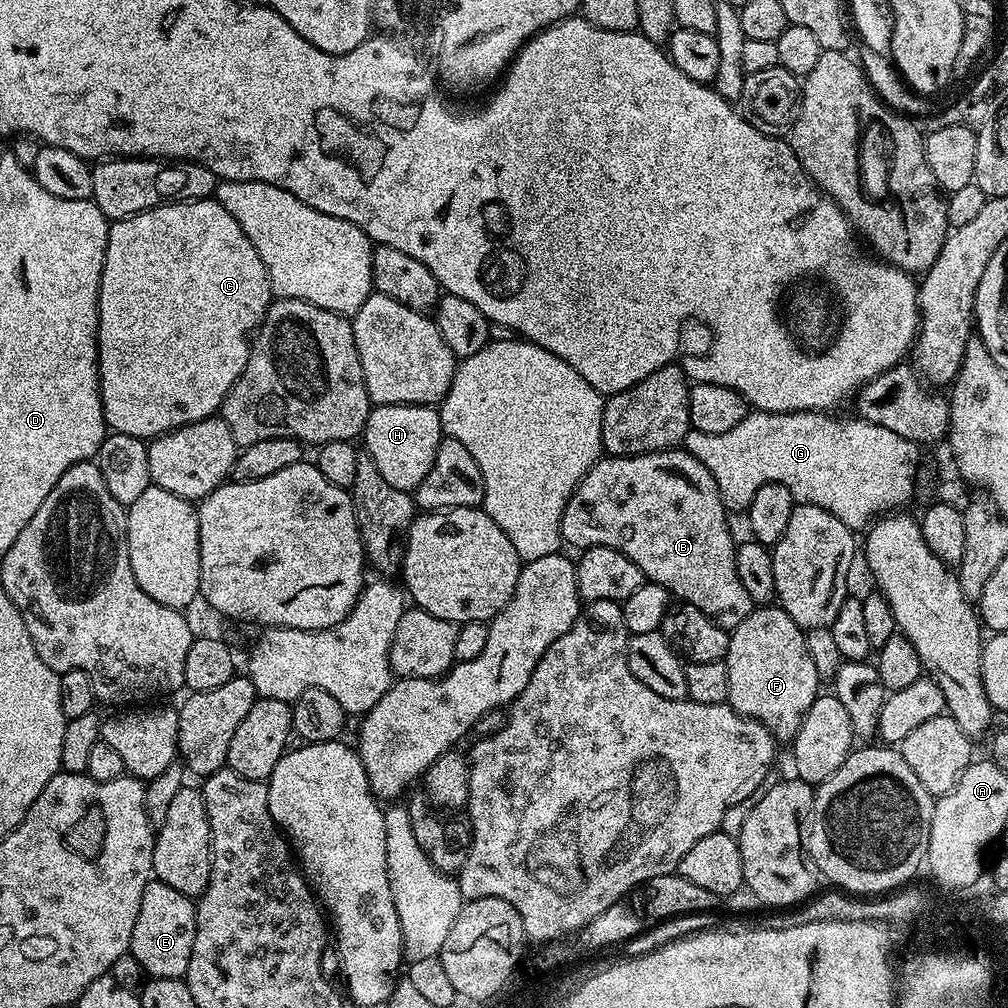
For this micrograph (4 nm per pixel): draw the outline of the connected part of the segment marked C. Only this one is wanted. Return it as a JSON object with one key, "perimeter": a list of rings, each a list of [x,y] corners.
{"perimeter":[[[215,198],[207,200],[189,200],[178,204],[163,204],[157,208],[151,208],[145,212],[134,214],[125,220],[114,220],[108,225],[108,241],[106,242],[106,258],[102,266],[102,282],[100,283],[100,293],[98,294],[98,358],[100,359],[100,397],[102,398],[102,410],[104,411],[104,423],[112,432],[121,432],[122,434],[130,434],[134,438],[145,442],[151,441],[157,436],[161,436],[163,432],[169,432],[175,428],[181,428],[187,424],[193,424],[199,420],[205,420],[208,416],[217,415],[220,407],[224,404],[226,394],[234,386],[234,382],[242,374],[242,370],[248,361],[248,350],[250,347],[250,337],[260,326],[260,320],[266,314],[269,304],[274,299],[274,293],[270,286],[270,278],[266,274],[266,266],[262,266],[262,258],[258,258],[258,250],[254,250],[250,238],[246,238],[246,234],[242,230],[242,226],[238,226],[238,222],[234,222],[234,218],[226,209],[223,208]]]}

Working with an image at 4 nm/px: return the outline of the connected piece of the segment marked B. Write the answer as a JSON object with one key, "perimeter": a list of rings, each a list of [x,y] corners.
{"perimeter":[[[677,446],[663,452],[647,452],[641,456],[605,455],[597,460],[596,465],[580,479],[579,486],[574,490],[574,494],[564,511],[564,521],[560,523],[560,534],[563,543],[565,545],[573,544],[576,550],[593,548],[594,546],[606,546],[618,550],[622,554],[626,554],[626,558],[630,558],[630,562],[634,562],[634,566],[638,566],[638,570],[642,570],[645,581],[660,584],[677,601],[698,606],[698,610],[702,610],[707,616],[713,618],[729,616],[732,622],[739,622],[745,620],[752,613],[754,605],[750,594],[746,594],[742,581],[738,578],[738,570],[736,569],[737,541],[732,540],[732,532],[728,529],[728,519],[730,519],[729,513],[725,509],[720,491],[710,474],[710,470],[706,470],[706,466],[702,466],[702,462],[698,462],[698,458],[694,458],[684,451],[683,447]]]}

